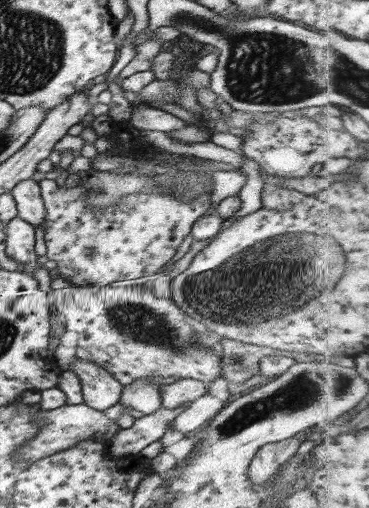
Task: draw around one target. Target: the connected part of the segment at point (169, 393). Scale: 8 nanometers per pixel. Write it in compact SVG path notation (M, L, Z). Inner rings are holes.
M183 378L168 380L167 384L160 387L161 406L171 409L185 402L191 403L206 393L206 390L207 384L201 380Z

